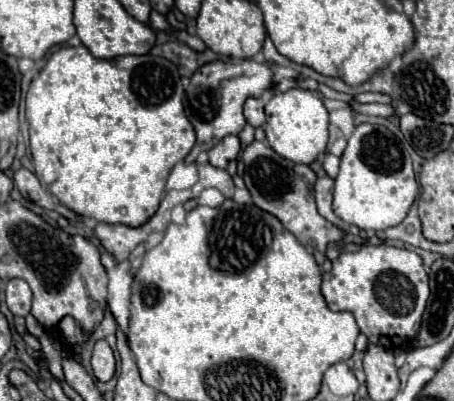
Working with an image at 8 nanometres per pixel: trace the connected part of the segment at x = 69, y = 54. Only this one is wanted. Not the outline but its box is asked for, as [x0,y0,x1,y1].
[26,45,194,225]

